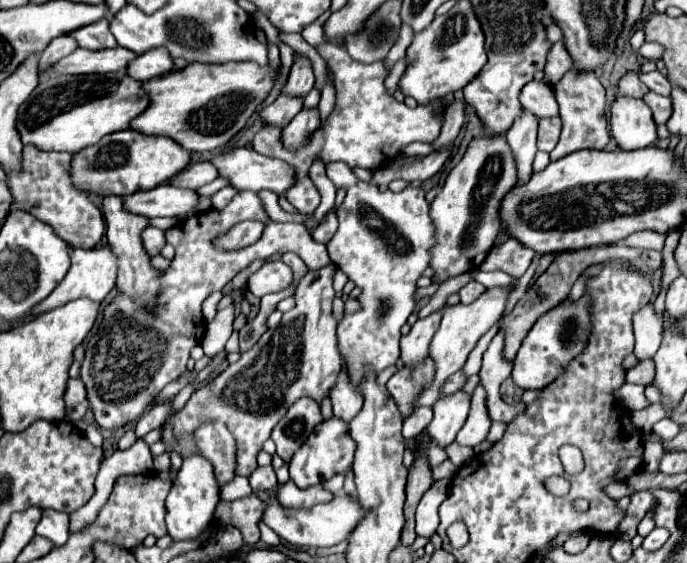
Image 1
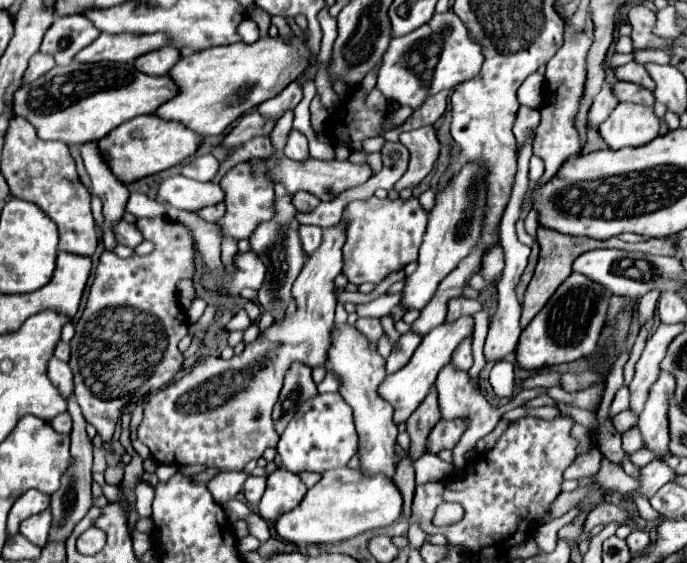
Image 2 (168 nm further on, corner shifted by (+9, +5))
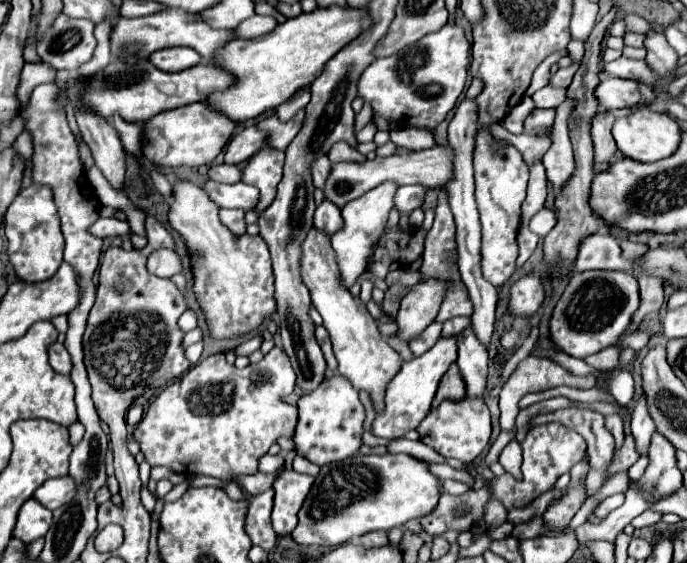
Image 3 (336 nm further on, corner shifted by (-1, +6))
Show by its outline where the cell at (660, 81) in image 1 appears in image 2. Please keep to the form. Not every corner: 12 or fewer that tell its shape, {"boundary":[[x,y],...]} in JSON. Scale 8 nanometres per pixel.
{"boundary":[[635,61],[615,67],[619,81],[653,91],[653,79]]}

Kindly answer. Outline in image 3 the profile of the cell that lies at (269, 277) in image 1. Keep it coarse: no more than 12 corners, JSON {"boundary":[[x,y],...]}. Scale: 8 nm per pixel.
{"boundary":[[175,184],[193,294],[213,338],[275,312],[259,236],[233,238],[203,188]]}

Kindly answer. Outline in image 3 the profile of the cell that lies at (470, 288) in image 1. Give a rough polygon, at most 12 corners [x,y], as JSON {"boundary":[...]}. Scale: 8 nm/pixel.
{"boundary":[[465,316],[443,322],[441,336],[457,336],[471,326]]}

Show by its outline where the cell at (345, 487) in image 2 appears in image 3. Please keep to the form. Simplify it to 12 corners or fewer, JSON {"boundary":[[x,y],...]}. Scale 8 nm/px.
{"boundary":[[407,454],[321,468],[291,532],[341,546],[429,514],[439,480]]}

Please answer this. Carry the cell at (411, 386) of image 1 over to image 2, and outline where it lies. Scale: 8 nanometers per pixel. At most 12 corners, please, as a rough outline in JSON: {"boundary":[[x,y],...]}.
{"boundary":[[412,331],[401,335],[389,359],[387,373],[405,367],[422,336]]}

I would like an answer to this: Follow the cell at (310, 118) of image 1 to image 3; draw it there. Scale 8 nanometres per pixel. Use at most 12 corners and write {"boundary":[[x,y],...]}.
{"boundary":[[327,156],[311,162],[311,176],[317,188],[323,188],[331,162]]}

